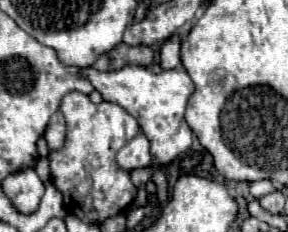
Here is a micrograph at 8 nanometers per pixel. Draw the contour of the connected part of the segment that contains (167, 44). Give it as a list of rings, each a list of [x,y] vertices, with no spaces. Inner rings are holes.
[[[175,32],[173,36],[169,36],[169,40],[163,42],[161,46],[161,68],[163,70],[173,70],[175,66],[179,66],[179,32]]]

